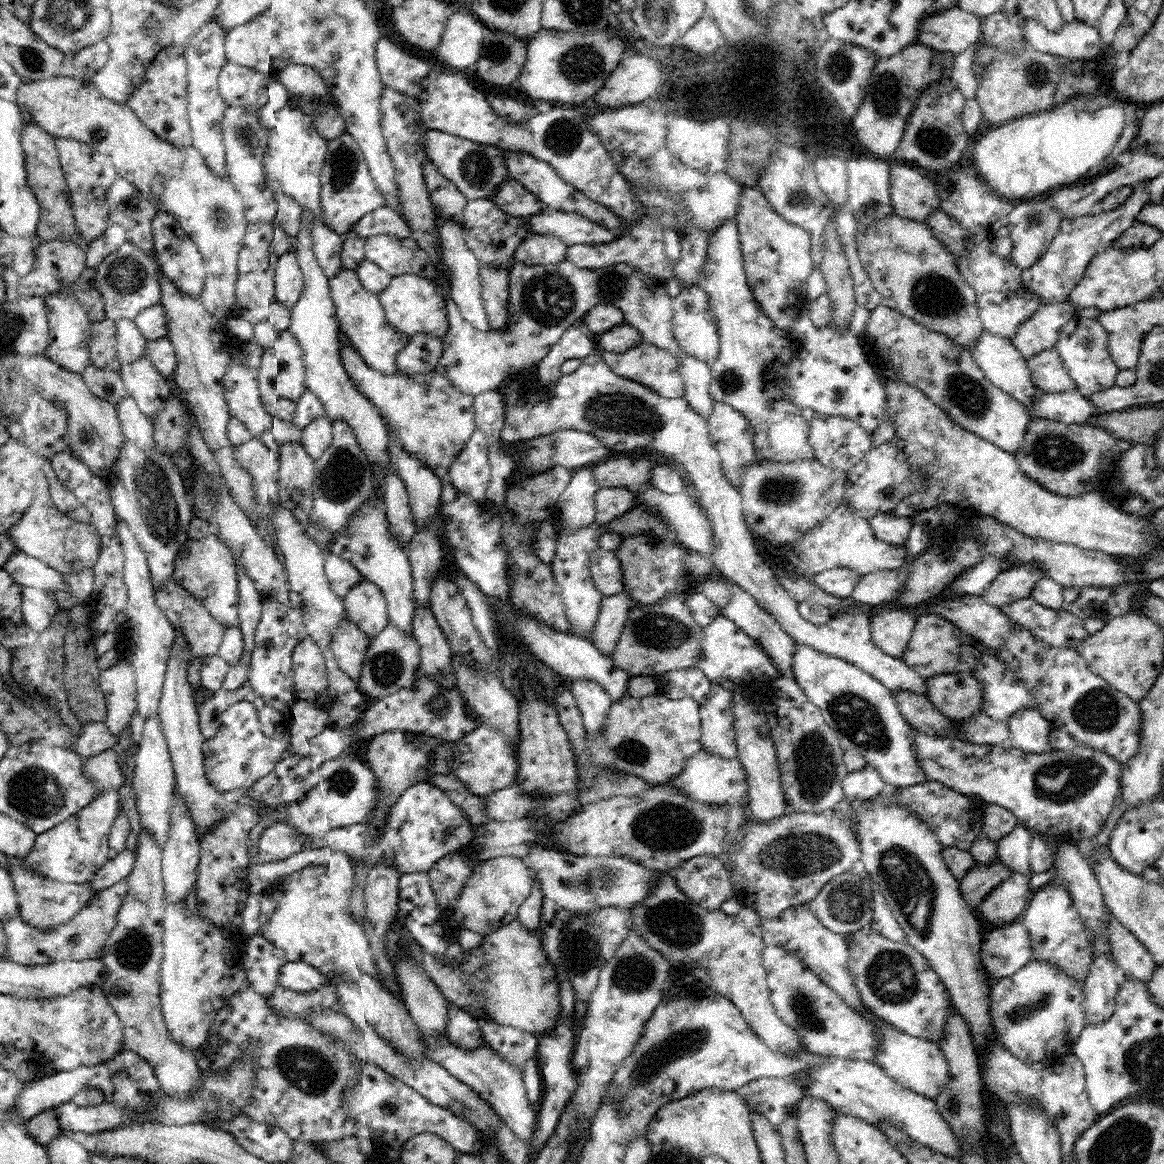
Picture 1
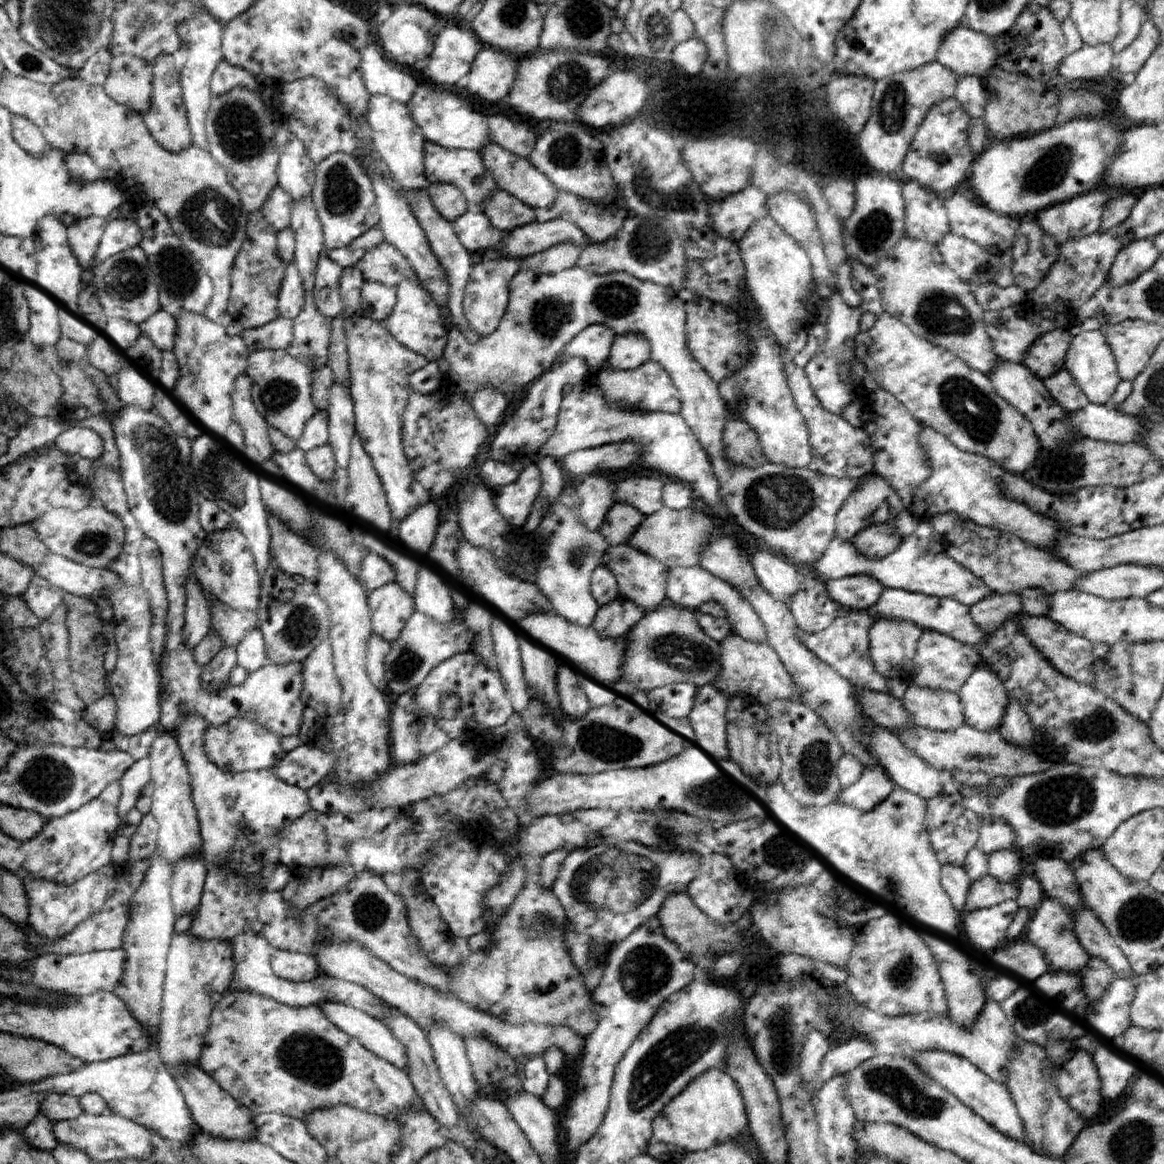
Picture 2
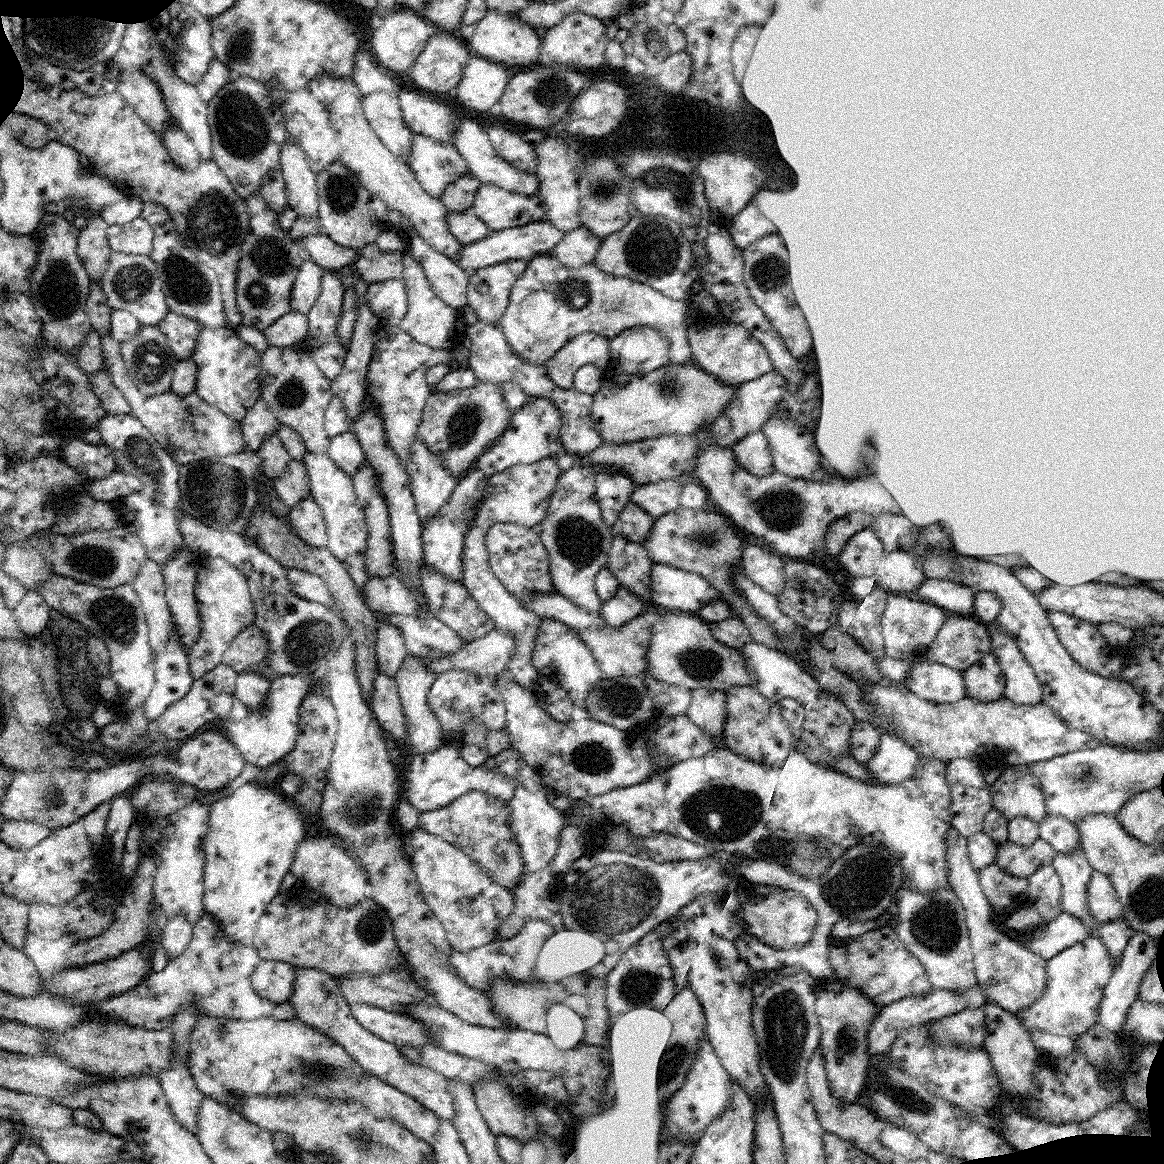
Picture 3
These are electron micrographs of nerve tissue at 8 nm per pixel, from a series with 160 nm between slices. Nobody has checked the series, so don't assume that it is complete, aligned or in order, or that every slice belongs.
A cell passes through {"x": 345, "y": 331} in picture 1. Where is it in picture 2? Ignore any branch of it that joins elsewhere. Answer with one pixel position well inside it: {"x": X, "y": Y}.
{"x": 379, "y": 371}

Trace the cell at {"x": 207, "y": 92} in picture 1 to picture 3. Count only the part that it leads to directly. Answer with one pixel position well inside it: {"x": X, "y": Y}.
{"x": 194, "y": 63}

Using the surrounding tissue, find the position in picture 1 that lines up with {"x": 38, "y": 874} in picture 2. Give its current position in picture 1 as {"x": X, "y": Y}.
{"x": 37, "y": 885}

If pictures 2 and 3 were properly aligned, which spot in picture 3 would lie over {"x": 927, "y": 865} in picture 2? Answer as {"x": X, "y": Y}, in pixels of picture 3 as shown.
{"x": 943, "y": 841}

